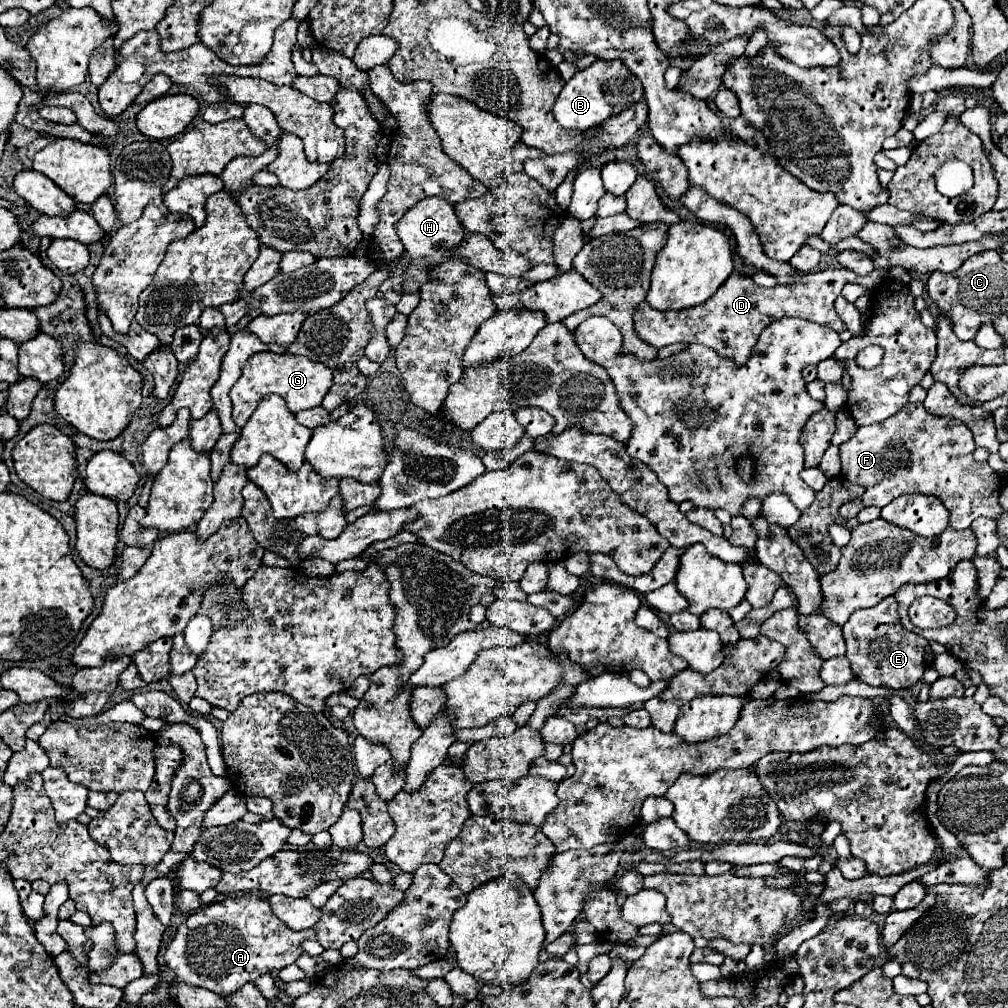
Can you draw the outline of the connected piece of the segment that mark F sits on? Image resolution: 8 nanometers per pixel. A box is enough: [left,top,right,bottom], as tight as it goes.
[839,403,1005,529]

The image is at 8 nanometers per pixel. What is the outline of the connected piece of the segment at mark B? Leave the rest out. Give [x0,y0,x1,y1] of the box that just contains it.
[553,59,645,129]

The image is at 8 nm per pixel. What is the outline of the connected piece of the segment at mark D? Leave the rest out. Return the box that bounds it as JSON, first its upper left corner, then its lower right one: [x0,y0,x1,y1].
[633,269,885,363]

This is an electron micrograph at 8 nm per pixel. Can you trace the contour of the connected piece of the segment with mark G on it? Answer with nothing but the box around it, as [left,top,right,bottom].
[231,351,333,429]

